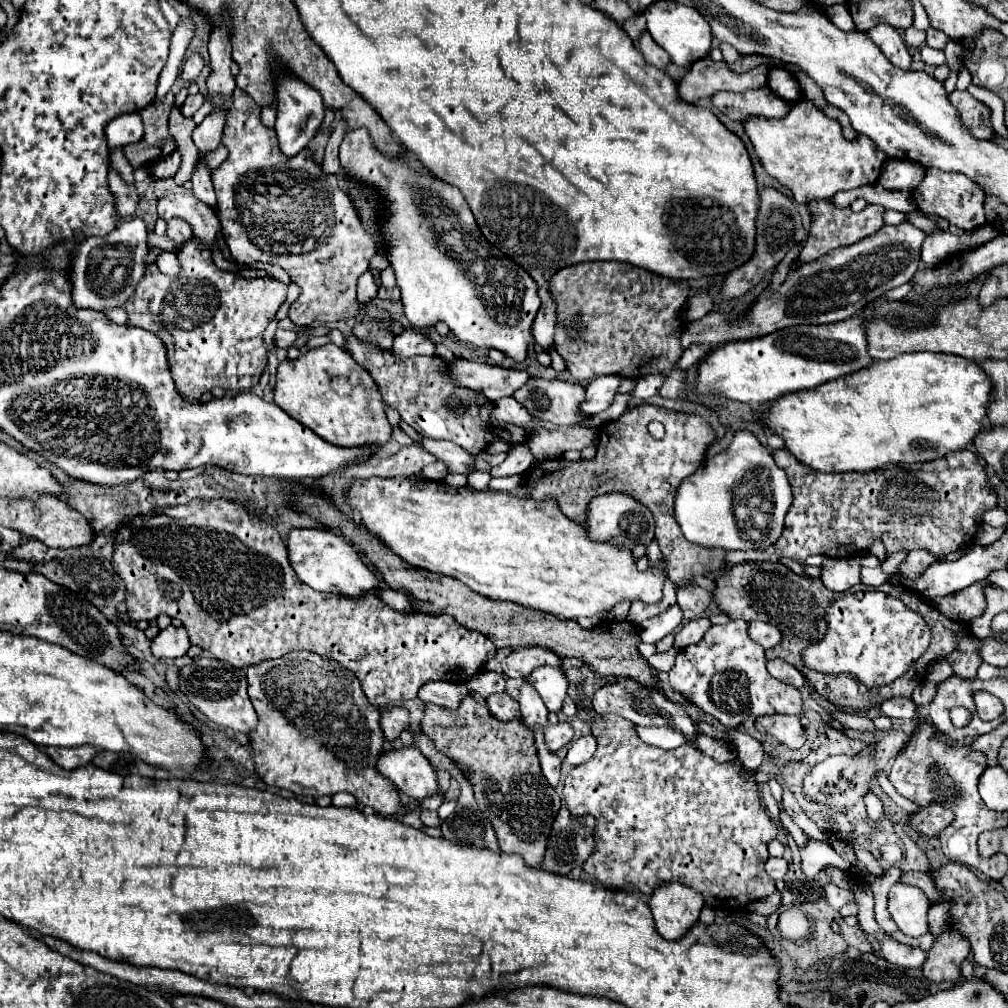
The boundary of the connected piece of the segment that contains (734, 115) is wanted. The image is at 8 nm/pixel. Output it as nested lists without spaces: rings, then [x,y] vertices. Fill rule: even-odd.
[[[767,85],[757,89],[747,89],[743,93],[717,91],[711,97],[711,101],[721,113],[729,115],[735,121],[743,121],[747,115],[757,115],[757,113],[767,113],[767,117],[783,117],[791,107],[781,97],[773,95],[773,91]]]

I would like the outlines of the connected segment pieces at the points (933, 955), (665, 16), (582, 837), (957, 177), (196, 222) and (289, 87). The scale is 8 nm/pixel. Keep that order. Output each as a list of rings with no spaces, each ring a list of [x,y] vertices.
[[[945,929],[933,943],[927,961],[923,963],[923,975],[931,981],[957,981],[961,977],[961,963],[969,955],[969,941],[959,929]]]
[[[657,1],[643,15],[647,19],[647,29],[649,29],[651,37],[657,41],[659,47],[663,47],[669,53],[669,57],[675,65],[689,67],[697,59],[703,59],[709,55],[711,29],[709,29],[709,23],[705,21],[705,17],[697,9],[679,5],[675,1]]]
[[[565,807],[559,811],[555,823],[553,823],[553,831],[547,843],[547,853],[543,859],[543,869],[553,871],[557,875],[567,875],[571,873],[575,867],[581,867],[587,857],[591,857],[591,853],[595,851],[595,817],[575,817],[571,811],[567,811]]]
[[[927,169],[925,179],[921,185],[913,191],[913,199],[917,207],[927,215],[937,215],[947,219],[951,225],[969,231],[975,227],[985,225],[985,213],[983,213],[983,193],[979,193],[979,185],[975,185],[969,177],[963,177],[961,173],[947,173],[941,169]]]
[[[193,193],[161,197],[157,203],[157,213],[165,221],[169,221],[171,217],[183,217],[197,231],[199,239],[203,239],[209,245],[215,243],[215,233],[219,231],[219,219]]]
[[[277,59],[271,63],[271,75],[275,77],[275,107],[277,107],[275,133],[279,137],[281,151],[293,157],[295,153],[299,153],[299,149],[309,145],[311,139],[317,135],[325,117],[325,105],[317,89],[313,89],[305,81],[299,81],[299,77],[291,75],[291,71],[285,69]]]

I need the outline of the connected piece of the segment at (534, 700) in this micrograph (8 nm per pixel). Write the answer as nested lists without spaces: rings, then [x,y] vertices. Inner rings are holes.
[[[523,679],[523,685],[519,689],[519,703],[521,703],[521,717],[527,725],[539,727],[547,725],[547,707],[543,705],[539,693],[533,689],[533,685]]]

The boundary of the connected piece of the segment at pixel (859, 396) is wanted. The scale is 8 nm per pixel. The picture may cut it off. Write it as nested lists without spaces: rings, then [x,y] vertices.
[[[907,353],[899,355],[889,361],[877,361],[871,365],[871,369],[861,369],[859,373],[853,373],[851,377],[841,377],[839,381],[829,381],[827,385],[821,385],[819,389],[811,389],[811,393],[799,393],[799,397],[783,397],[779,405],[771,405],[771,411],[765,417],[765,425],[769,431],[779,433],[785,439],[785,447],[795,453],[805,465],[819,469],[819,471],[829,471],[829,473],[839,473],[839,471],[873,471],[889,463],[925,463],[925,461],[935,461],[943,459],[949,453],[961,451],[967,445],[975,441],[975,437],[981,433],[985,425],[985,415],[989,401],[993,397],[993,385],[987,373],[973,361],[963,359],[959,355],[947,355],[947,353]]]

